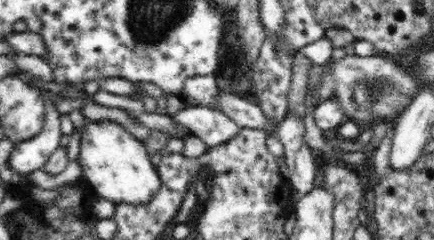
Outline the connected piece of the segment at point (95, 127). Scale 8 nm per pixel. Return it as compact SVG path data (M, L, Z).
M111 120L87 121L77 128L81 136L80 148L75 159L81 165L80 184L93 190L96 195L117 203L148 203L161 188L157 169L149 160L149 155L141 141L131 135L121 124Z

